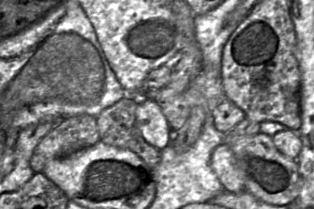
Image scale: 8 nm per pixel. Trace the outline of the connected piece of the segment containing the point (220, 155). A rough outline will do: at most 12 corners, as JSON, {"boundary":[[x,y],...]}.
{"boundary":[[228,144],[212,152],[211,167],[225,191],[245,190],[243,172]]}

